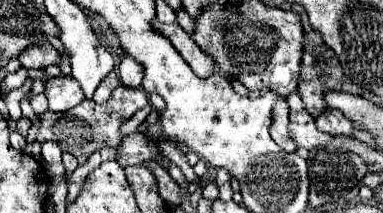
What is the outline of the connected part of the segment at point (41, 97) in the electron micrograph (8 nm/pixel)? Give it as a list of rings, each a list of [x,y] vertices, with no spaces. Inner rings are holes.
[[[30,91],[30,93],[26,93],[26,99],[30,101],[30,105],[32,105],[32,109],[34,109],[36,115],[40,115],[40,113],[44,113],[44,111],[48,109],[48,101],[46,101],[46,95],[44,95],[44,93],[34,95],[34,93]]]

